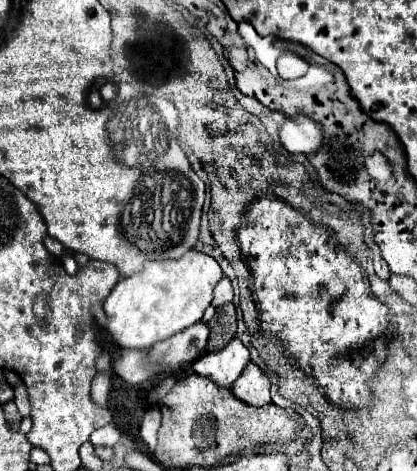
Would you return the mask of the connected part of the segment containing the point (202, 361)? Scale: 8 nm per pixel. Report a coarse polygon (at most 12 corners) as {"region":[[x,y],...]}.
{"region":[[238,337],[192,365],[198,375],[230,387],[248,363]]}

